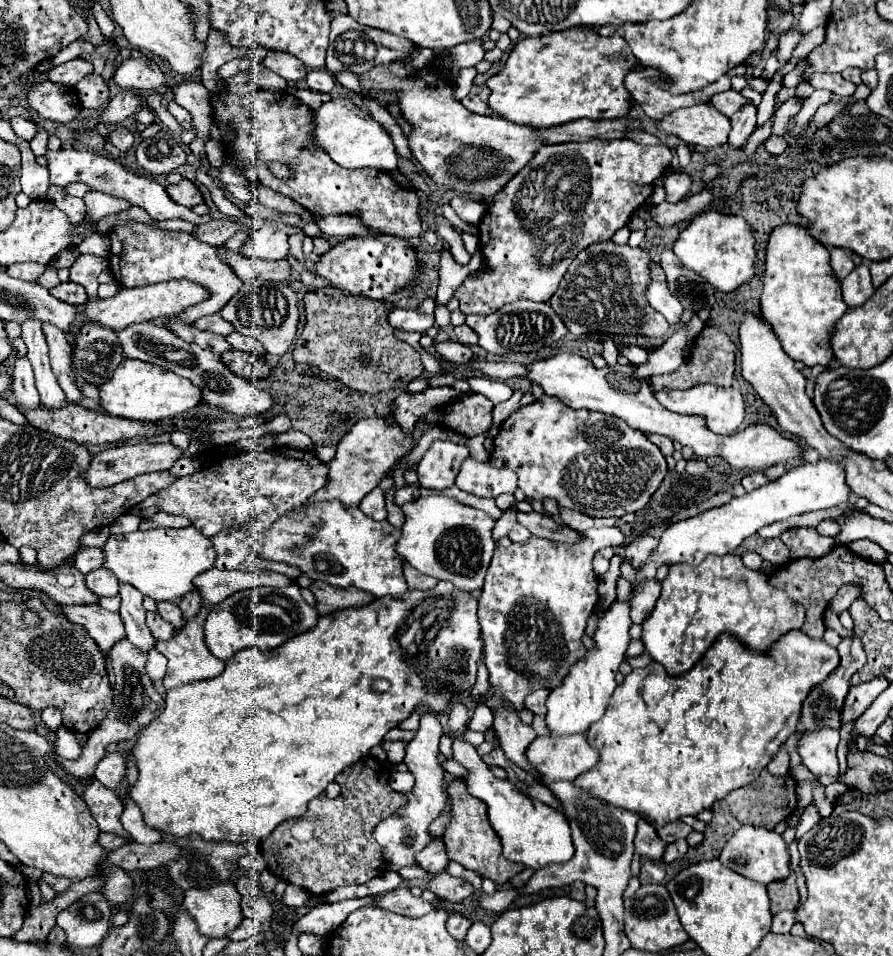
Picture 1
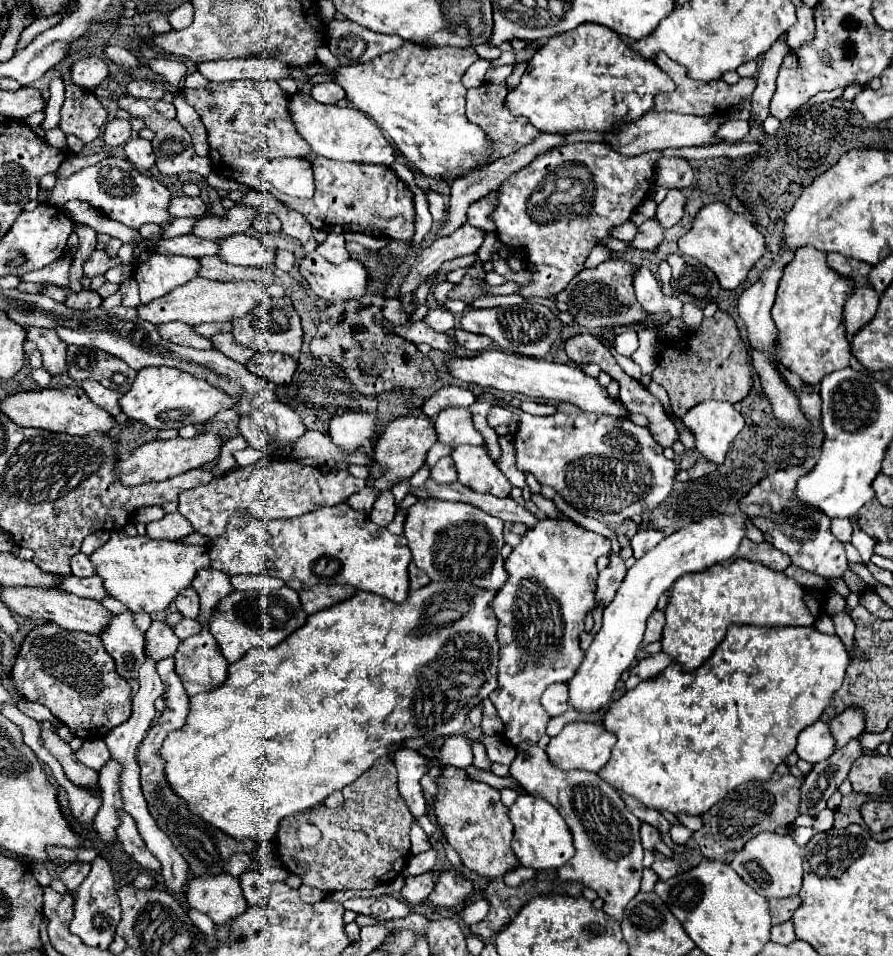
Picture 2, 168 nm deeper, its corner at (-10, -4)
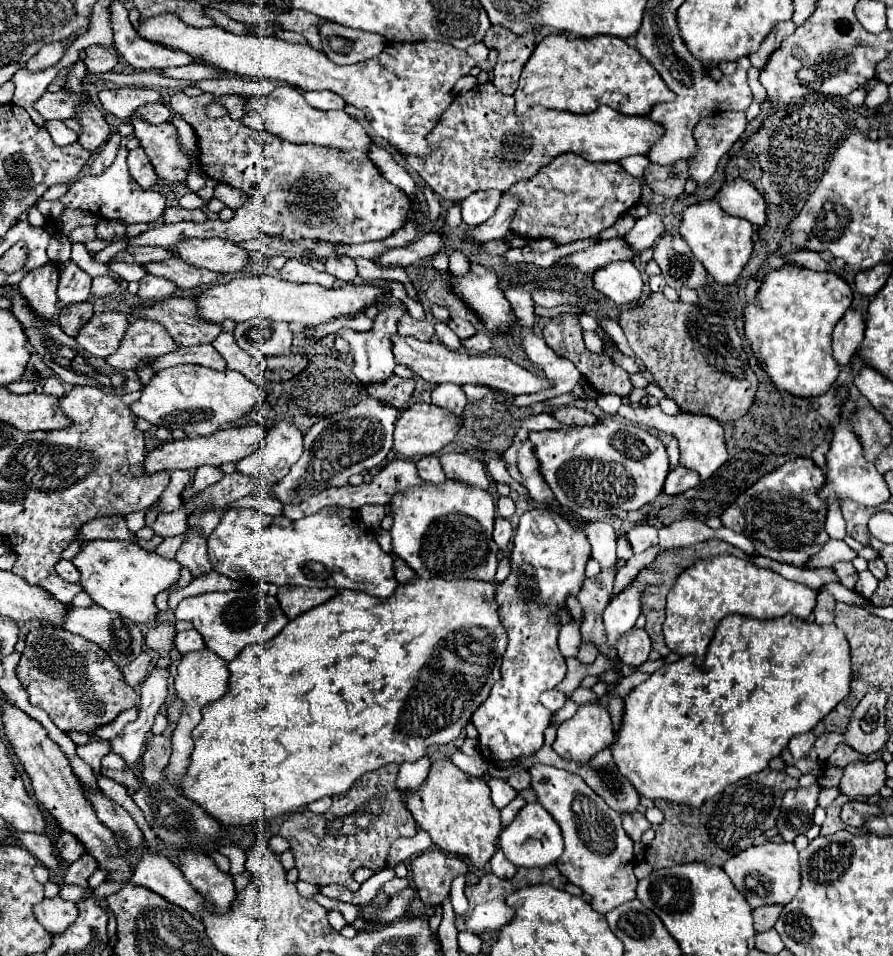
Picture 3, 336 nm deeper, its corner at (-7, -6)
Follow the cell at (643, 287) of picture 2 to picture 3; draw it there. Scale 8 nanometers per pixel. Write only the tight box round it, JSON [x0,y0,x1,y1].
[592,262,642,306]

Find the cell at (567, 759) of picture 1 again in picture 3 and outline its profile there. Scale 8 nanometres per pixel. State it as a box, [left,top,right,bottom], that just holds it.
[556,702,614,762]

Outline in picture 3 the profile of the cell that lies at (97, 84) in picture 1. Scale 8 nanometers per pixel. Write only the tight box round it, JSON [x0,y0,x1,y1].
[132,118,190,182]

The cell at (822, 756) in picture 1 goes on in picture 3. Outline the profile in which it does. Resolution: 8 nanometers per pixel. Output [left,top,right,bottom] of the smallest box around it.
[788,732,816,758]

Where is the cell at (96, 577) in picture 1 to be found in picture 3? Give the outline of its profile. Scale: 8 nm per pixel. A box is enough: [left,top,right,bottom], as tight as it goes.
[38,576,82,604]

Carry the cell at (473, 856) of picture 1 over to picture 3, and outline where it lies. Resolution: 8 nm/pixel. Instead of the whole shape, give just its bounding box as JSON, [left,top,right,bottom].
[406,752,500,868]

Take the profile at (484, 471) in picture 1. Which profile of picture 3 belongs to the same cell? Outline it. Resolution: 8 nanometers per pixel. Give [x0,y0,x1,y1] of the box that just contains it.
[440,452,490,490]

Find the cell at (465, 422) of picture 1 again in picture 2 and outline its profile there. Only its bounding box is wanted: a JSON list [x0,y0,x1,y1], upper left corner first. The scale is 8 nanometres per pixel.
[487,406,513,428]

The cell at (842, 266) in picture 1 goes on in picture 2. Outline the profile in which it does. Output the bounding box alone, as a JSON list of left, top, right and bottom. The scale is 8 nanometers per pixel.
[827,252,851,276]

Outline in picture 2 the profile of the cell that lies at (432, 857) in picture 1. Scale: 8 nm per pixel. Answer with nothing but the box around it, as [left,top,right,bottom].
[401,870,435,904]

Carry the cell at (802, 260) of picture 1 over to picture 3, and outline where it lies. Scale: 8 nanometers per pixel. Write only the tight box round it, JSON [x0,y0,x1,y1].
[744,264,852,398]

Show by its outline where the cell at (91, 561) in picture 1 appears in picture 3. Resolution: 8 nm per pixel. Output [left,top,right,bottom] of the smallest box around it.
[56,560,80,582]

